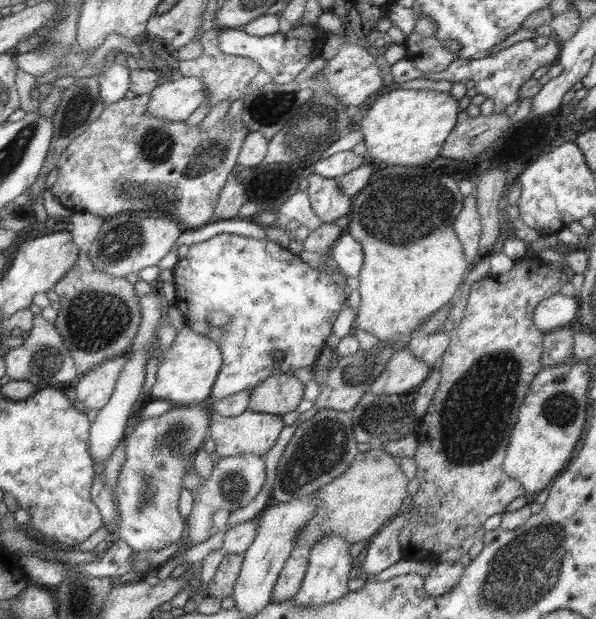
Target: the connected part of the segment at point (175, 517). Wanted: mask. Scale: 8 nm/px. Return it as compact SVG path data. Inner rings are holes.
M206 403L202 404L191 404L191 405L181 405L181 406L171 406L165 414L157 416L155 418L147 418L147 420L141 420L133 428L128 429L123 441L125 444L125 462L121 467L121 471L117 476L116 486L112 490L112 499L114 506L116 508L116 520L117 527L113 532L112 538L120 539L124 541L134 552L139 551L159 551L170 544L176 543L181 540L186 532L186 520L179 514L177 510L177 501L179 501L179 491L182 488L182 477L186 472L191 470L191 460L194 458L196 451L203 448L203 444L207 439L208 427L209 427L209 414L210 409Z

